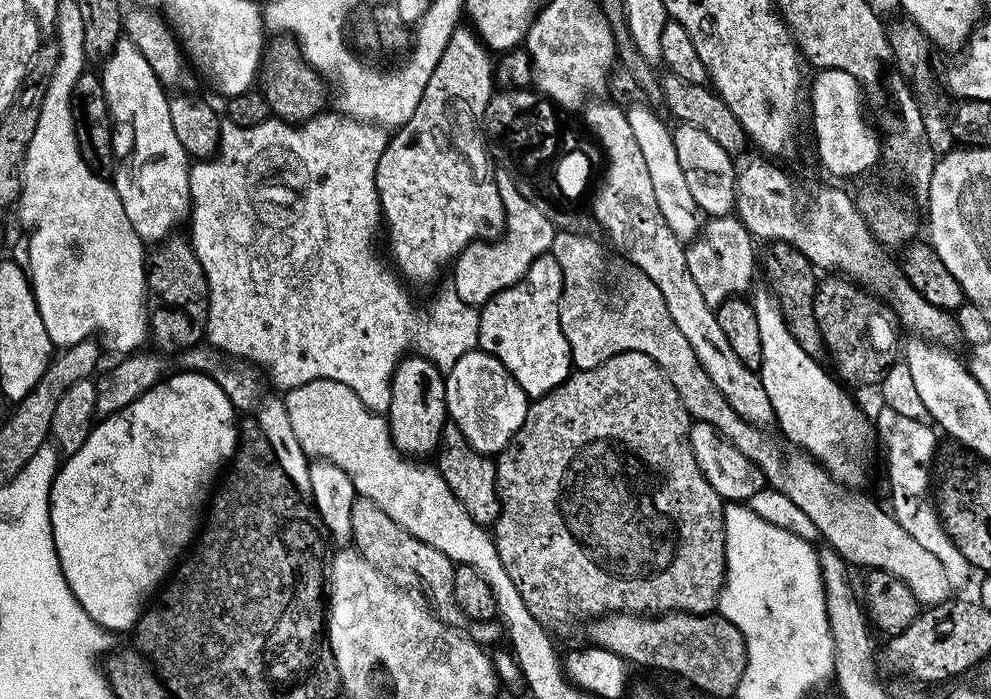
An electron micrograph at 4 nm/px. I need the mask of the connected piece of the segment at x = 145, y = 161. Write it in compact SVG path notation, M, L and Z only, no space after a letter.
M122 38L116 43L108 59L103 61L102 68L104 72L99 73L99 78L112 115L113 129L118 130L118 134L113 135L112 138L112 145L116 148L118 157L114 173L116 193L118 198L122 198L122 210L126 210L126 218L130 218L130 226L134 226L141 240L163 242L179 229L176 227L183 220L185 223L189 219L192 211L192 195L188 181L190 157L182 142L178 142L178 134L174 134L174 122L170 122L169 93L154 74L150 62L142 58L138 46L134 46L134 42L127 38Z

